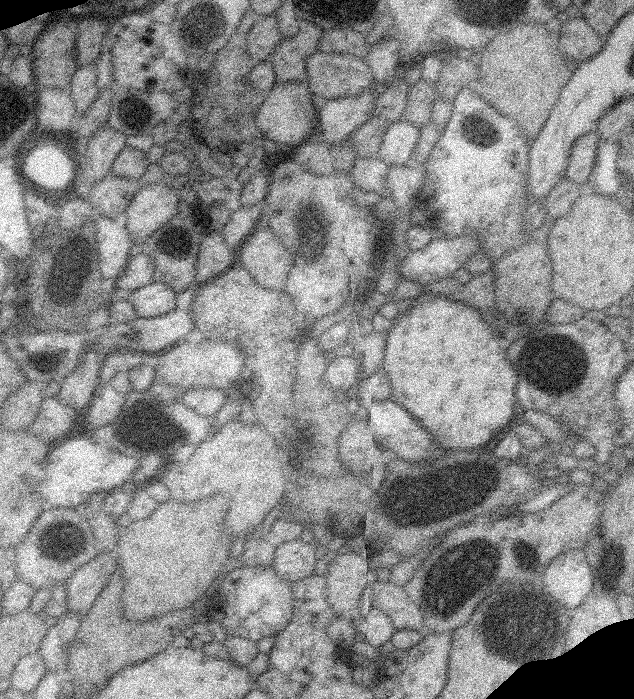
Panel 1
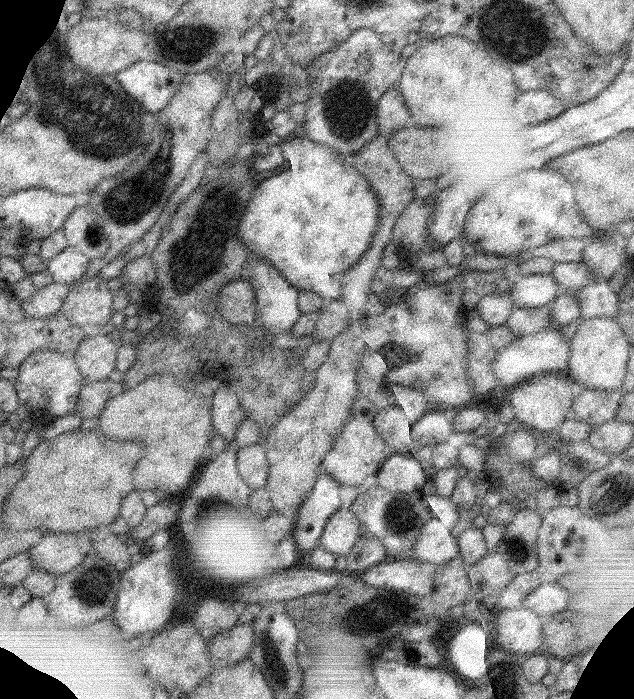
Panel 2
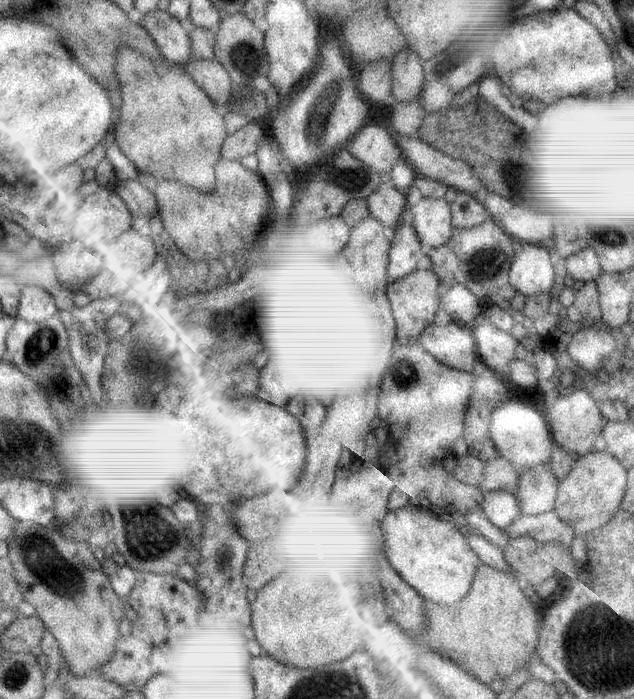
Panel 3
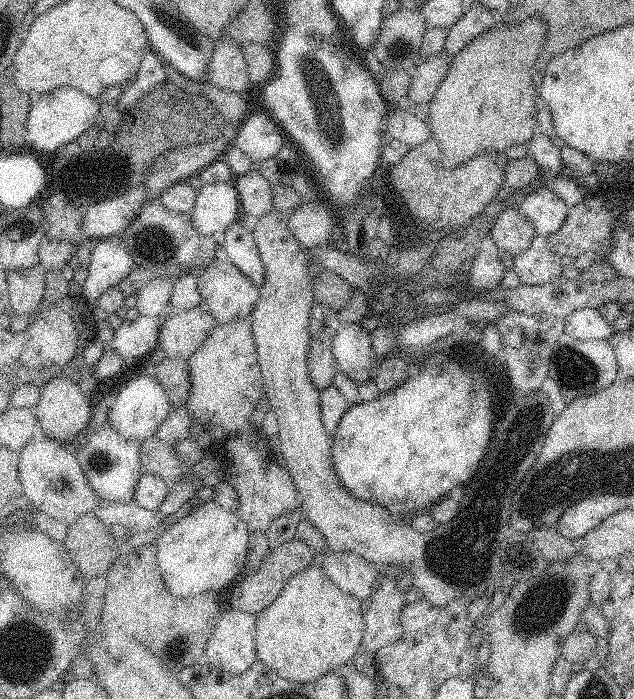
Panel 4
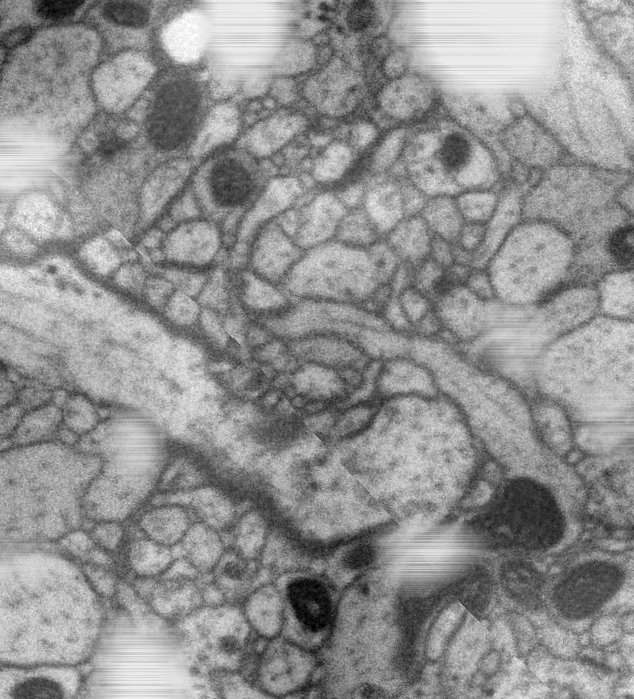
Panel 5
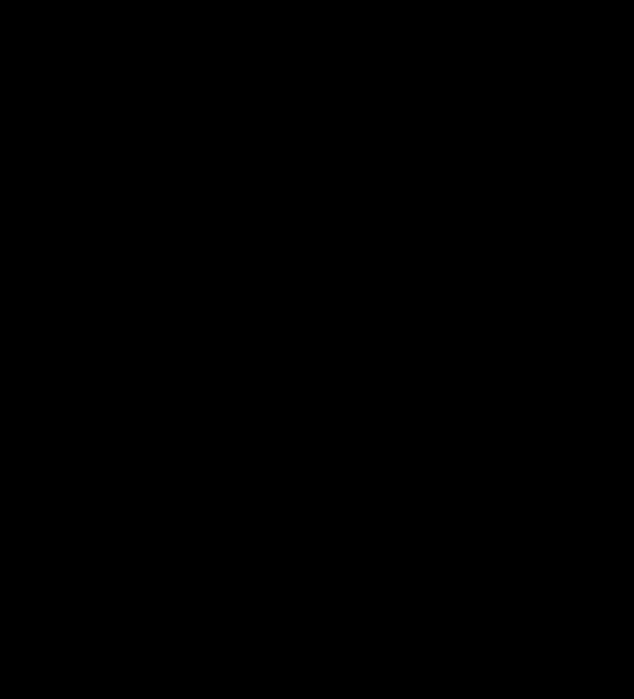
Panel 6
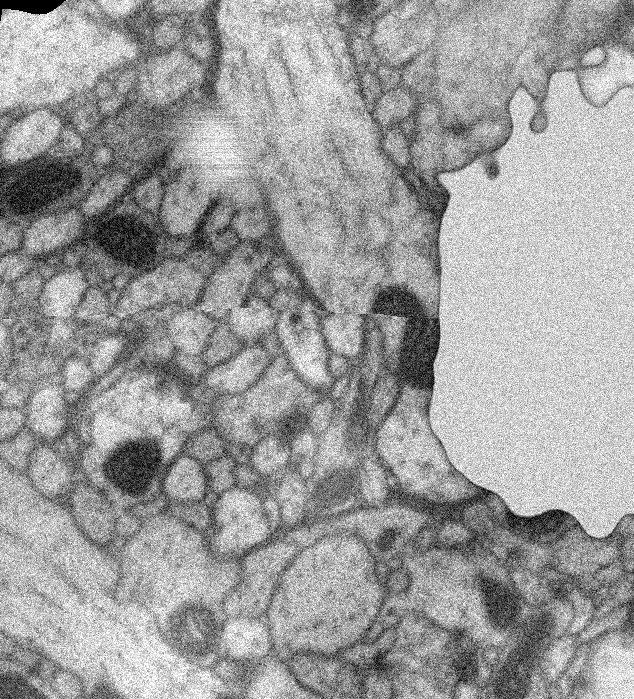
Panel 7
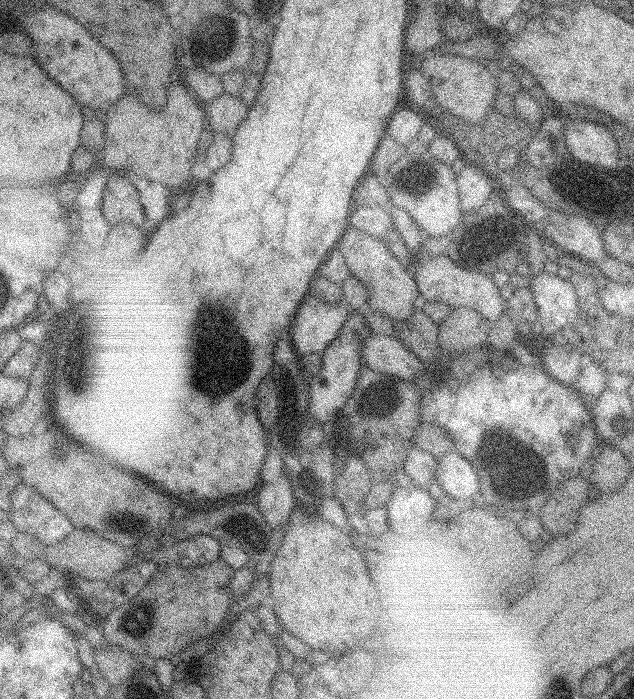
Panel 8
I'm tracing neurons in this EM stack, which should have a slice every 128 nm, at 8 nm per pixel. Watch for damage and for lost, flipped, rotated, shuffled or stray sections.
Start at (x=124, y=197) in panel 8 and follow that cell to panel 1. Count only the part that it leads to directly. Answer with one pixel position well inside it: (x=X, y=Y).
(x=295, y=560)

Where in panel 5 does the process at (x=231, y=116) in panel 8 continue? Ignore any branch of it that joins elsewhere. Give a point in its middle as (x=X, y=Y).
(x=41, y=425)

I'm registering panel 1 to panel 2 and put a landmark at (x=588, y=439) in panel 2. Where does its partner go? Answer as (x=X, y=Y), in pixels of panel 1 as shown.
(x=252, y=51)

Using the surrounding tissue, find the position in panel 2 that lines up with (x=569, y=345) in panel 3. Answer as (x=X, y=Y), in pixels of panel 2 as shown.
(x=512, y=469)

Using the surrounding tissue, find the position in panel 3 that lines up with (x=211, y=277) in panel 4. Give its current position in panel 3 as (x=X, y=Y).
(x=437, y=291)

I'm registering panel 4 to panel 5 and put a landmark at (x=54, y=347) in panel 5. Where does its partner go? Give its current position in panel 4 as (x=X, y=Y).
(x=344, y=99)

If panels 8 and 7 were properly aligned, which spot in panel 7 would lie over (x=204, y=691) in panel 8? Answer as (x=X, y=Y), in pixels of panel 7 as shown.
(x=448, y=690)

